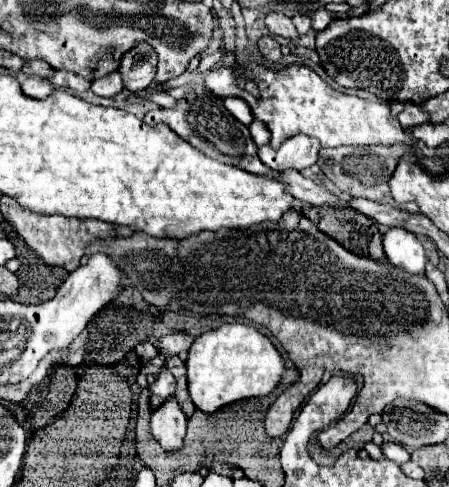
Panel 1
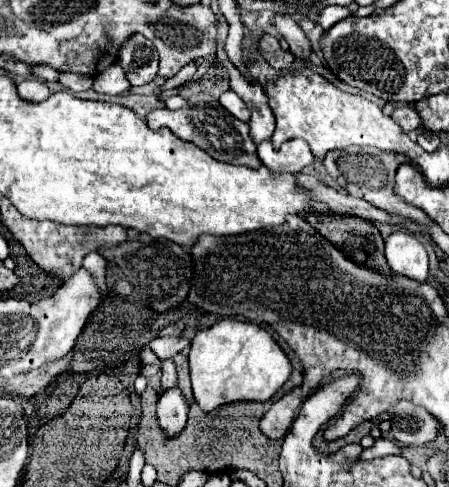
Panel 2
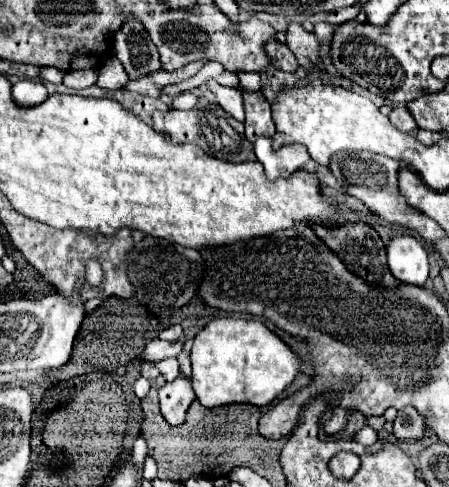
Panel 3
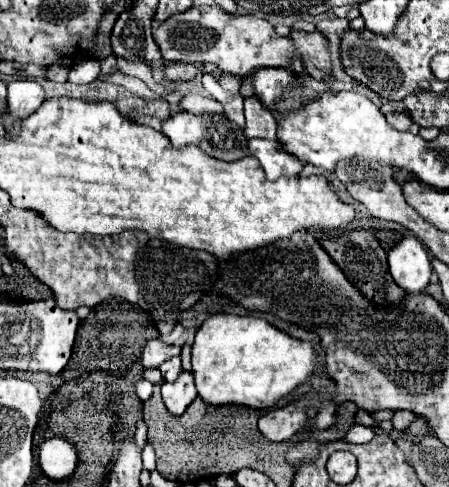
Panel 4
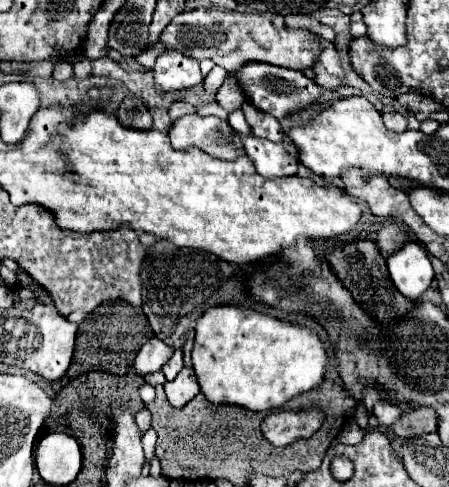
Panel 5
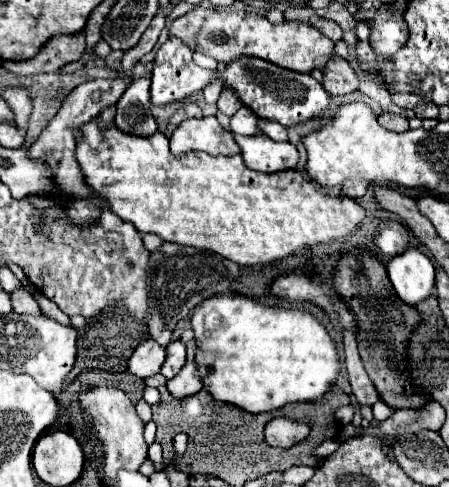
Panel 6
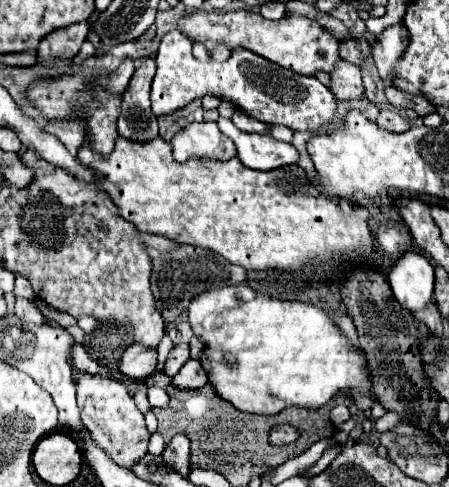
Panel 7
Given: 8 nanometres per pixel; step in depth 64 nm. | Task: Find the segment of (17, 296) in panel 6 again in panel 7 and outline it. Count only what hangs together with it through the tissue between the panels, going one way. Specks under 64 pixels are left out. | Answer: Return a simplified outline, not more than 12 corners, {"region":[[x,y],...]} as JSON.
{"region":[[16,298],[16,316],[42,324],[44,316],[26,298]]}

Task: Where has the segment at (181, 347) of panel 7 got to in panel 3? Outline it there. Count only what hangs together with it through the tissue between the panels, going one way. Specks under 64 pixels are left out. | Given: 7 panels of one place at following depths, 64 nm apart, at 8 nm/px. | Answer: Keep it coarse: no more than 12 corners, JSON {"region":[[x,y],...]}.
{"region":[[176,358],[162,360],[156,364],[166,382],[180,376],[180,366]]}

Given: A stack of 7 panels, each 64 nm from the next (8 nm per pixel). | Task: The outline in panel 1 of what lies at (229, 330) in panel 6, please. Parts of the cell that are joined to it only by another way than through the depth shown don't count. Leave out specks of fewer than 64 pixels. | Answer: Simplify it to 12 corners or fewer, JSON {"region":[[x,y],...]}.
{"region":[[230,322],[190,346],[202,412],[268,396],[286,366],[270,338]]}

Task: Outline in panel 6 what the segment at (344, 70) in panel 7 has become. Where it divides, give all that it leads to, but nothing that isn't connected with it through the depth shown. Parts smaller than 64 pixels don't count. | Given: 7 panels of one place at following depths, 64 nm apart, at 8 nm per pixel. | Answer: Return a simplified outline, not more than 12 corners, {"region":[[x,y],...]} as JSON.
{"region":[[344,58],[324,68],[322,86],[330,96],[356,92],[360,80]]}

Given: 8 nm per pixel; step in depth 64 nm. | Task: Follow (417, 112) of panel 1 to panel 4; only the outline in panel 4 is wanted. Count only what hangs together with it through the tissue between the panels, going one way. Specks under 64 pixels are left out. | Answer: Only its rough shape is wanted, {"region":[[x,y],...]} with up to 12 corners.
{"region":[[386,114],[386,122],[396,130],[408,130],[408,114]]}

